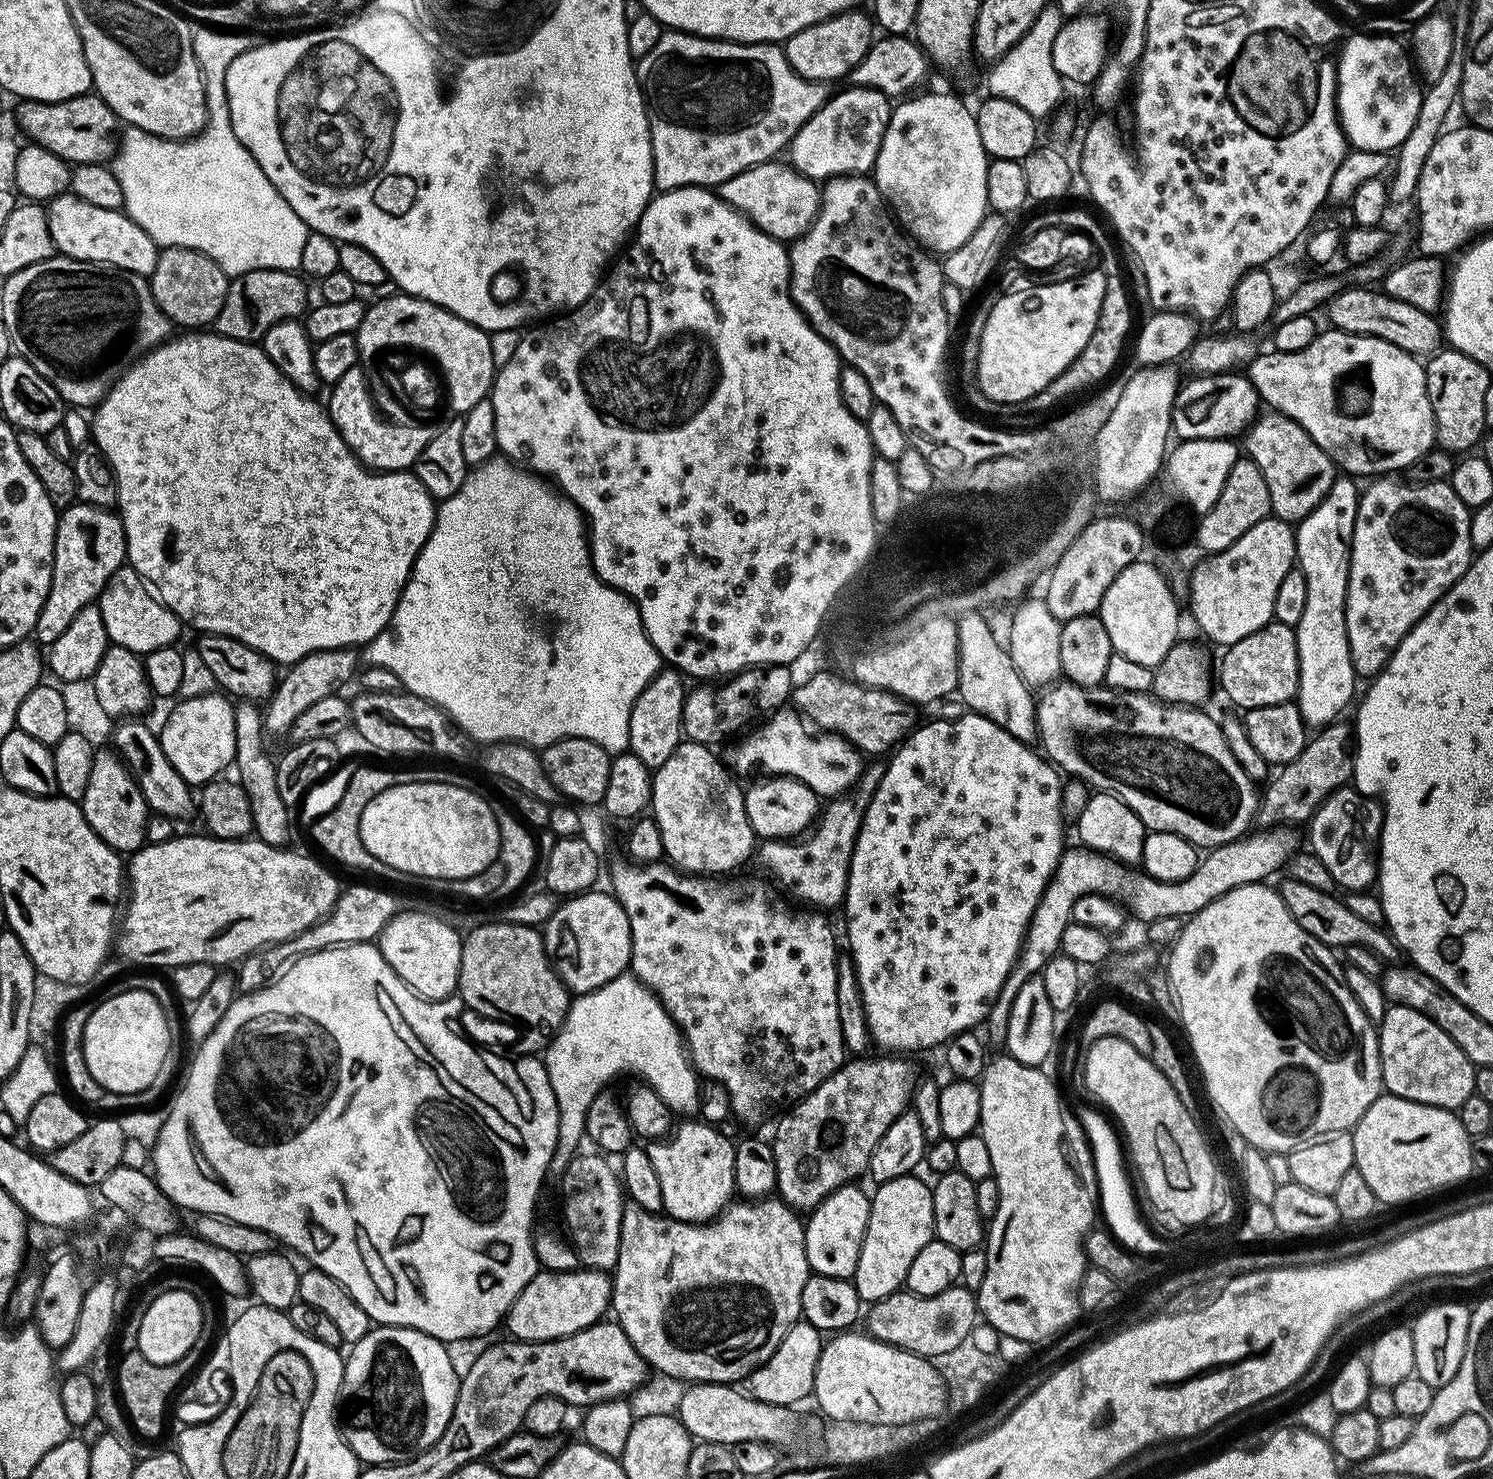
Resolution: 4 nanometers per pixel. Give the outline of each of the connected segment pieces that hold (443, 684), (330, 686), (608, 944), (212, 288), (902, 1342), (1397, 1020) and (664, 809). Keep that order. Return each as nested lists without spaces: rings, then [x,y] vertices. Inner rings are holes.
[[[493,458],[484,464],[480,464],[477,468],[471,469],[466,478],[466,482],[458,490],[458,494],[454,494],[450,498],[439,501],[436,510],[436,521],[430,530],[430,534],[426,538],[426,542],[422,546],[422,550],[416,556],[416,561],[412,567],[412,573],[408,575],[408,581],[404,587],[404,592],[400,596],[400,601],[396,604],[394,614],[390,618],[390,622],[376,637],[363,645],[362,660],[365,665],[373,664],[374,666],[382,666],[386,670],[391,670],[393,674],[398,674],[401,685],[409,693],[421,696],[441,709],[460,728],[465,735],[471,737],[473,741],[485,740],[485,745],[491,746],[501,742],[515,742],[518,744],[527,744],[537,750],[543,750],[549,744],[553,744],[556,740],[562,740],[565,736],[577,736],[578,738],[586,738],[590,742],[594,742],[598,746],[605,748],[609,754],[620,754],[627,749],[628,746],[628,727],[630,726],[630,710],[634,706],[634,702],[638,698],[638,694],[642,694],[642,690],[653,680],[656,673],[661,671],[662,657],[658,654],[658,650],[650,642],[650,638],[644,629],[644,623],[640,617],[640,612],[636,609],[636,603],[623,592],[619,592],[616,588],[612,588],[609,584],[604,584],[600,580],[600,575],[592,569],[592,549],[590,547],[590,532],[586,527],[586,517],[573,500],[568,499],[559,488],[553,486],[545,477],[531,471],[525,470],[523,467],[517,466],[513,461],[507,458]]]
[[[355,647],[331,648],[321,652],[311,652],[306,654],[306,658],[296,661],[287,669],[288,672],[279,677],[278,683],[272,690],[271,696],[266,701],[263,709],[264,731],[276,736],[291,733],[292,727],[296,724],[298,714],[314,706],[314,702],[319,702],[321,698],[335,696],[341,691],[340,687],[348,679],[355,677],[358,672],[358,652]]]
[[[589,890],[565,899],[542,926],[544,949],[548,951],[548,959],[551,960],[552,967],[556,969],[562,983],[572,994],[593,992],[606,982],[625,975],[632,963],[632,935],[630,934],[630,922],[626,918],[626,910],[622,910],[615,895],[600,891]]]
[[[165,248],[154,266],[150,283],[158,306],[168,315],[173,325],[180,327],[181,324],[184,330],[200,330],[203,324],[211,325],[218,318],[218,310],[222,310],[222,302],[228,293],[230,277],[204,253],[186,248]]]
[[[953,1286],[942,1290],[942,1294],[916,1296],[913,1292],[901,1290],[890,1294],[885,1300],[875,1301],[867,1309],[867,1335],[884,1344],[893,1344],[895,1348],[905,1348],[915,1356],[934,1358],[946,1354],[958,1345],[965,1343],[978,1320],[978,1300],[973,1289]]]
[[[1393,1003],[1384,1011],[1382,1022],[1378,1025],[1378,1035],[1380,1038],[1380,1069],[1384,1079],[1384,1088],[1391,1095],[1449,1110],[1459,1110],[1462,1102],[1466,1102],[1466,1098],[1474,1095],[1477,1069],[1470,1058],[1455,1044],[1454,1038],[1440,1029],[1426,1014],[1408,1005]]]
[[[682,742],[662,762],[660,768],[652,772],[652,798],[650,815],[658,822],[658,830],[662,830],[662,846],[667,863],[685,873],[695,874],[701,878],[716,878],[720,872],[732,872],[739,864],[753,859],[758,837],[752,831],[746,818],[743,787],[739,788],[737,777],[726,767],[725,761],[715,756],[713,749],[707,744]]]

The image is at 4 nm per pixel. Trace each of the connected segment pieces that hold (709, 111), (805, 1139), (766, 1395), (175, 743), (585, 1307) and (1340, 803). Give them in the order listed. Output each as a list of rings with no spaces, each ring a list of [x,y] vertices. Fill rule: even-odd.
[[[665,30],[662,38],[646,58],[636,64],[636,79],[640,81],[640,90],[648,106],[648,125],[652,139],[652,182],[660,192],[669,192],[675,188],[695,188],[697,186],[719,186],[735,175],[742,174],[747,168],[766,163],[779,157],[780,151],[787,149],[798,130],[815,112],[830,98],[829,85],[824,82],[802,78],[790,66],[783,47],[775,43],[770,44],[738,44],[735,40],[713,40],[710,36],[696,36],[692,32],[677,32]]]
[[[876,1054],[873,1060],[864,1060],[868,1058],[852,1058],[843,1064],[838,1071],[830,1074],[830,1078],[823,1080],[820,1085],[814,1089],[810,1095],[805,1096],[803,1100],[793,1103],[787,1109],[788,1113],[781,1118],[776,1124],[776,1137],[771,1137],[770,1143],[774,1150],[774,1166],[776,1167],[776,1192],[779,1199],[783,1200],[789,1208],[800,1214],[811,1213],[812,1209],[820,1205],[823,1200],[834,1190],[838,1190],[843,1184],[851,1184],[857,1178],[855,1176],[864,1176],[868,1171],[868,1163],[874,1154],[874,1146],[878,1146],[878,1138],[882,1138],[882,1134],[886,1134],[886,1129],[890,1127],[890,1122],[894,1122],[894,1118],[898,1118],[903,1112],[909,1111],[910,1105],[913,1103],[913,1096],[918,1085],[918,1077],[916,1078],[916,1068],[908,1061],[908,1058],[901,1058],[896,1054]]]
[[[802,1318],[790,1326],[786,1338],[770,1354],[770,1358],[754,1369],[746,1378],[746,1391],[758,1402],[767,1404],[799,1405],[799,1400],[804,1400],[813,1395],[816,1386],[816,1367],[822,1347],[822,1334],[810,1322]]]
[[[213,690],[205,696],[181,699],[180,705],[158,728],[162,754],[190,786],[203,786],[217,779],[224,767],[236,758],[234,746],[234,704],[227,695]],[[220,695],[220,696],[219,696]]]
[[[581,1267],[571,1272],[537,1271],[536,1277],[518,1294],[506,1317],[506,1328],[518,1340],[557,1340],[605,1319],[612,1302],[612,1281],[608,1272]]]
[[[1345,786],[1331,792],[1320,807],[1312,813],[1308,828],[1310,851],[1322,858],[1330,878],[1348,892],[1371,889],[1378,880],[1378,849],[1380,829],[1384,826],[1384,806],[1379,799],[1357,792],[1355,787]]]

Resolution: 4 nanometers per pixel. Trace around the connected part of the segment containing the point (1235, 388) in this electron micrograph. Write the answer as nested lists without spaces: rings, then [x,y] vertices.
[[[1235,371],[1222,372],[1219,376],[1197,375],[1189,384],[1179,385],[1173,404],[1171,431],[1180,435],[1179,439],[1184,442],[1236,438],[1232,436],[1247,433],[1261,408],[1261,398],[1247,375]]]

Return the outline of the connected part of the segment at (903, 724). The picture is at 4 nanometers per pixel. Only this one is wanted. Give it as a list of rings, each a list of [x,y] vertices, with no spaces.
[[[832,670],[815,674],[810,682],[794,688],[790,700],[795,711],[799,712],[805,721],[811,722],[817,729],[843,736],[853,746],[859,748],[861,753],[868,755],[869,752],[872,756],[880,756],[883,752],[885,754],[891,753],[918,724],[918,719],[916,720],[917,709],[907,700],[881,688],[867,688],[865,684],[858,684],[851,678],[843,680],[842,677],[835,676]]]

